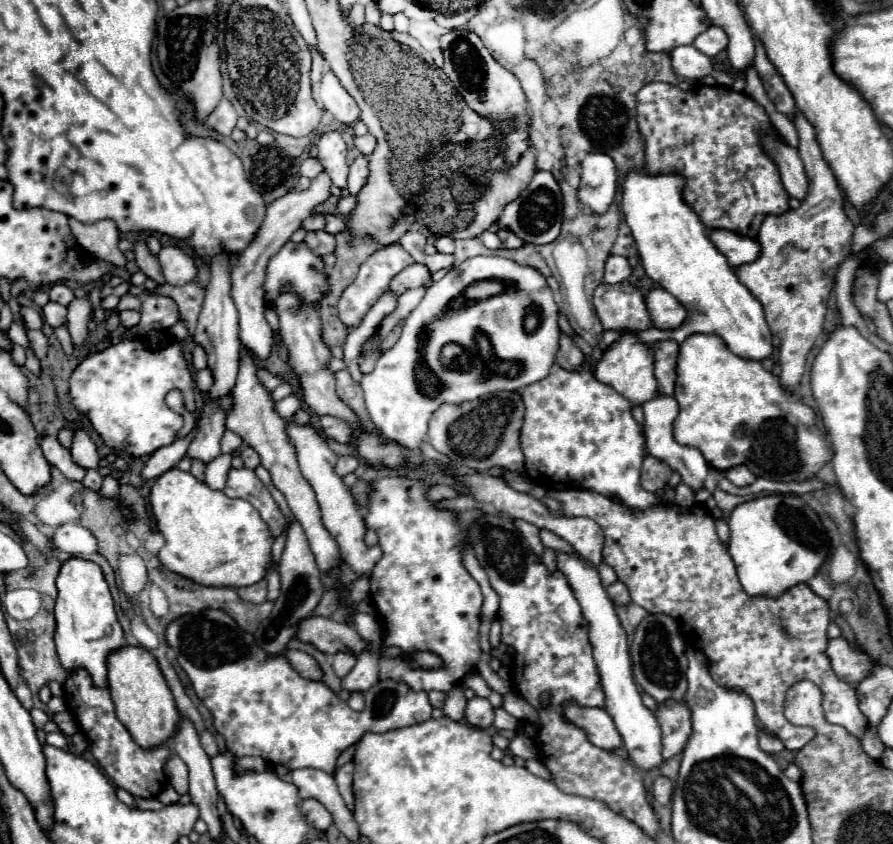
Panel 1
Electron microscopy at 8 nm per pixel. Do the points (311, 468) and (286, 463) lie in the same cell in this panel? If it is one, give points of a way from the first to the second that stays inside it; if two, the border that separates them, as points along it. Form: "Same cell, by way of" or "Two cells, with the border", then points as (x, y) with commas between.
Two cells, with the border (286, 424), (288, 441), (296, 450), (296, 457), (302, 475), (304, 475), (306, 481), (314, 489), (320, 507)

